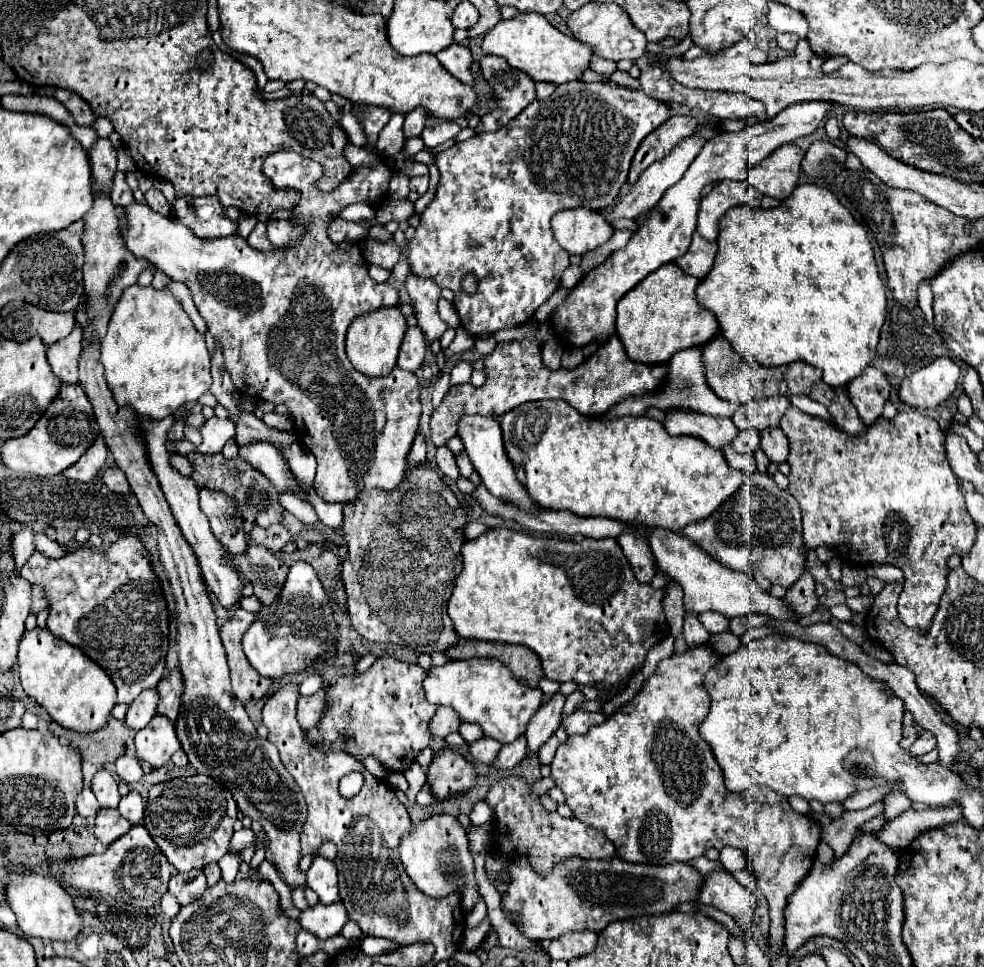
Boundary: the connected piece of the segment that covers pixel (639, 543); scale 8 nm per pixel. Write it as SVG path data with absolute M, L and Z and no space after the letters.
M620 534L618 544L622 546L628 562L632 564L632 570L638 578L638 582L650 584L654 578L654 562L652 562L652 552L646 542L646 538L636 538L634 534Z

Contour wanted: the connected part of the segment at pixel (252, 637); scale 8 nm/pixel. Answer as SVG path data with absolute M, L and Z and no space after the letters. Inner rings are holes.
M296 562L286 578L284 592L270 606L262 606L256 622L244 634L244 654L252 668L266 678L282 678L286 674L304 672L314 664L314 658L324 654L330 644L338 642L338 624L334 622L330 602L314 568L306 562Z

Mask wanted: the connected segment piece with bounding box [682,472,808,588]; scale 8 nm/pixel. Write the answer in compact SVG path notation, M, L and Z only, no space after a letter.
M754 472L714 514L706 520L688 524L682 532L714 560L740 572L746 572L746 566L750 566L752 572L760 572L770 584L790 588L804 572L808 548L802 542L798 502L792 494L780 490L770 474Z

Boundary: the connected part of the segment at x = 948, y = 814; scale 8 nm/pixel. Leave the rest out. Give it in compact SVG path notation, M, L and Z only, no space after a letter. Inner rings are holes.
M960 806L908 810L900 818L890 820L882 832L876 832L876 836L888 846L904 850L920 834L934 830L934 828L940 828L948 822L956 822L956 820L962 820Z

